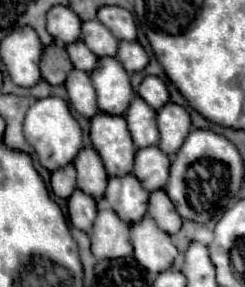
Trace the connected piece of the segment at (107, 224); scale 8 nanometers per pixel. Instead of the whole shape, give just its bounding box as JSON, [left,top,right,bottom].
[91,206,133,260]

